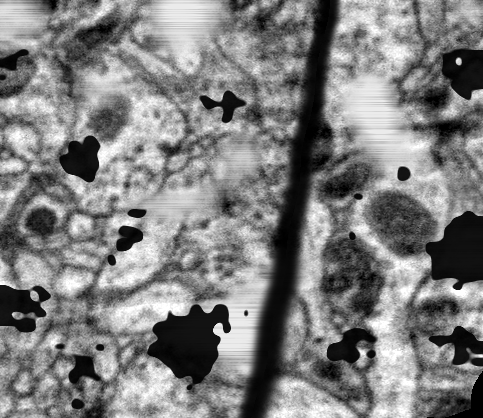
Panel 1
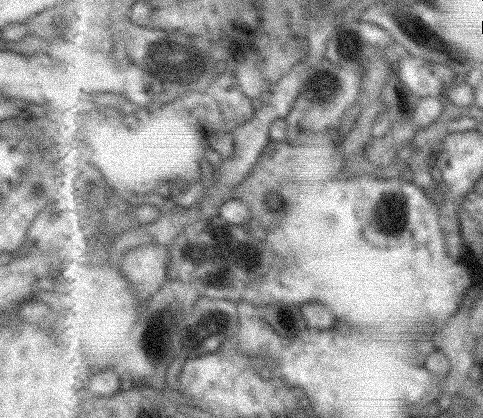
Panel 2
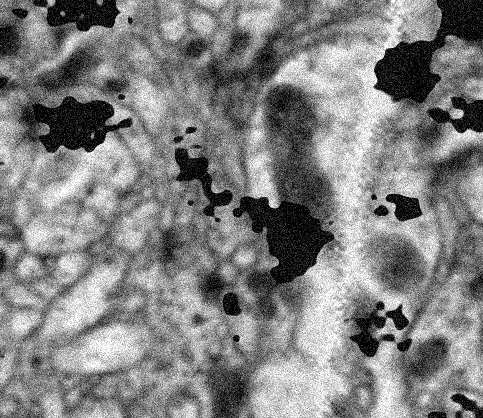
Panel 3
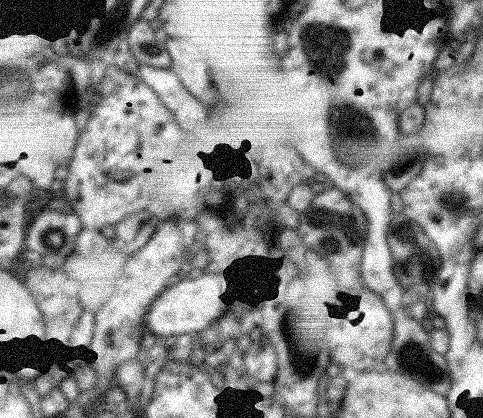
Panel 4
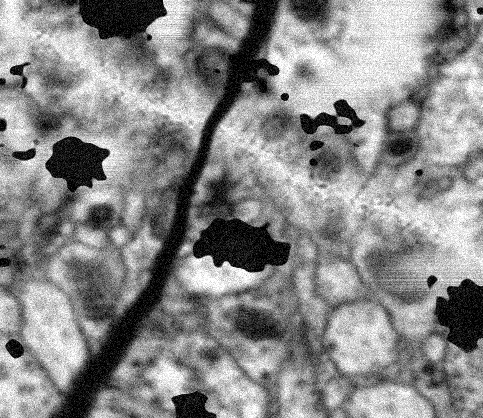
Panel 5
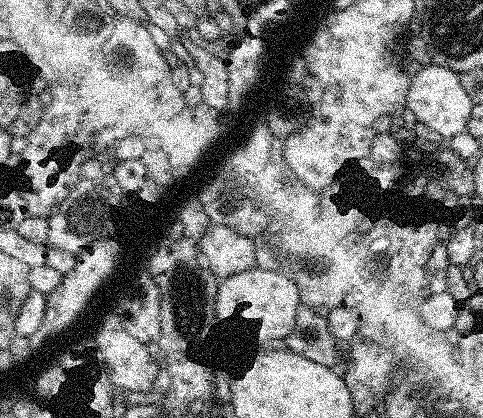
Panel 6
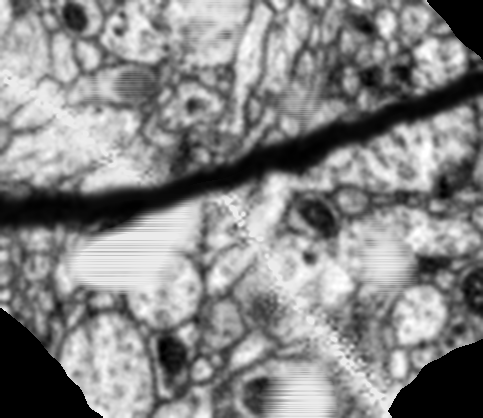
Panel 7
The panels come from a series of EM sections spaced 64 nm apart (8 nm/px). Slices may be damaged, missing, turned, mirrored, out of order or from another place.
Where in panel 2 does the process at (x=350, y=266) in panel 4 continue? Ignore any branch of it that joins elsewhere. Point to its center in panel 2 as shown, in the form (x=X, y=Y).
(x=220, y=260)

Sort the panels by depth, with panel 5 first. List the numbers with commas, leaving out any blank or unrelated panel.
5, 2, 6, 7, 4, 3, 1

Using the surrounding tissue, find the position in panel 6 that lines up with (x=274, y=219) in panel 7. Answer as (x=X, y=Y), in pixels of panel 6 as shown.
(x=263, y=148)

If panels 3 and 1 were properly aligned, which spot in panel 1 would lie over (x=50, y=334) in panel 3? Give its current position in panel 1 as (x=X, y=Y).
(x=104, y=293)

